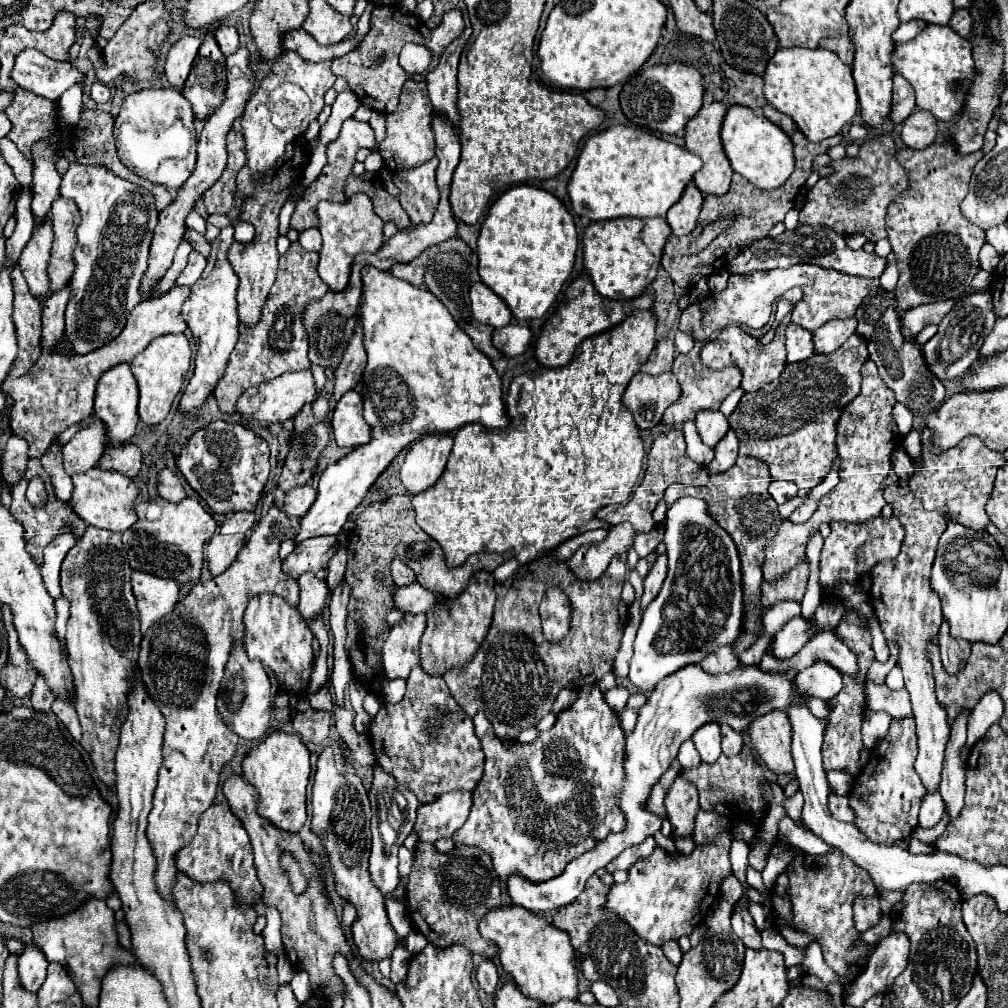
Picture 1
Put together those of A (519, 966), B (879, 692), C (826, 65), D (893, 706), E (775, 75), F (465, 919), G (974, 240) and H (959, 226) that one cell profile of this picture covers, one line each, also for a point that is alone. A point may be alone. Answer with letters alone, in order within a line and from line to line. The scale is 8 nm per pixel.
A
B D
C E
F
G H

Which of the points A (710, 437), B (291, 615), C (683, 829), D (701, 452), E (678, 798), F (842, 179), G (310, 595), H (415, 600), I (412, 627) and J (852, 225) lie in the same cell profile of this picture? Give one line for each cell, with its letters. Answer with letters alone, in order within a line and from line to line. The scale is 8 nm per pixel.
A
B
C E
D
F J
G
H
I

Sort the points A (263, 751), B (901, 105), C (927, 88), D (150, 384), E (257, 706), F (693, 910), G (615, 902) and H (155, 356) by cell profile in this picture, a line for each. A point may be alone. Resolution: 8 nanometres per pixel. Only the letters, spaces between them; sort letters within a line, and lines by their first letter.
A
B
C
D H
E
F G

